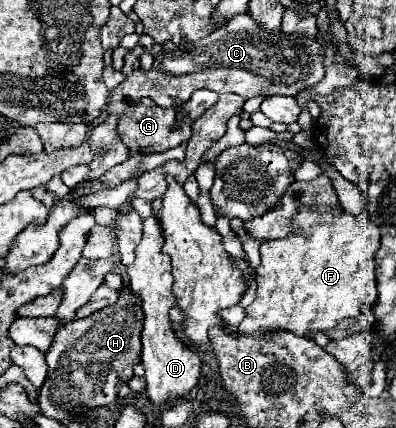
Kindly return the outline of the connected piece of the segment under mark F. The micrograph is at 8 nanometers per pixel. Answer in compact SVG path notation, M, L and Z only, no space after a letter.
M306 205L292 215L292 223L300 229L298 233L260 245L256 299L246 307L246 317L238 325L240 333L258 337L284 329L306 337L312 331L332 329L338 321L356 317L364 307L376 303L374 267L380 229L372 225L366 211L360 215L346 211L334 215L324 205Z

